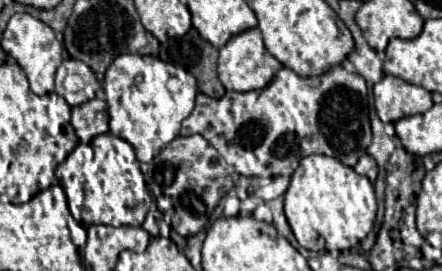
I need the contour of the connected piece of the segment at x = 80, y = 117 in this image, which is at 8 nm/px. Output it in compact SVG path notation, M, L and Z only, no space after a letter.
M98 98L72 108L72 126L82 144L88 144L94 136L108 132L108 122L96 120L96 114L102 110L106 110L106 102Z

